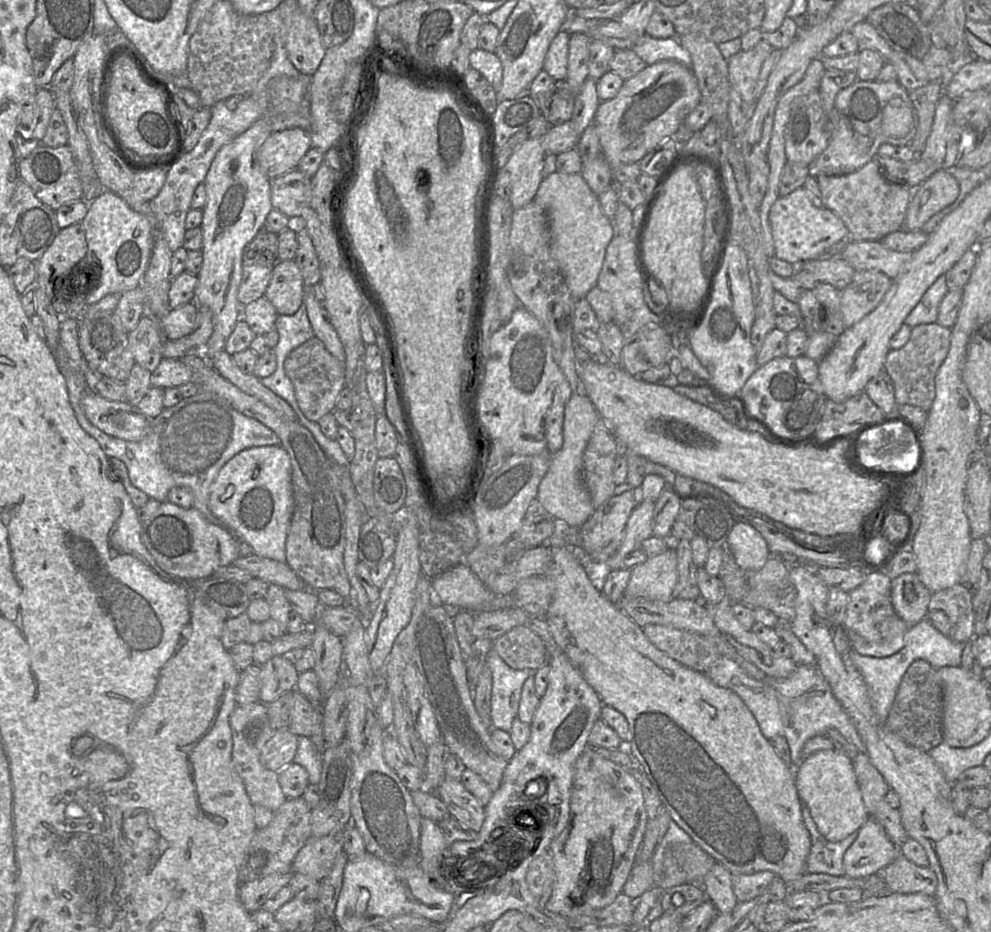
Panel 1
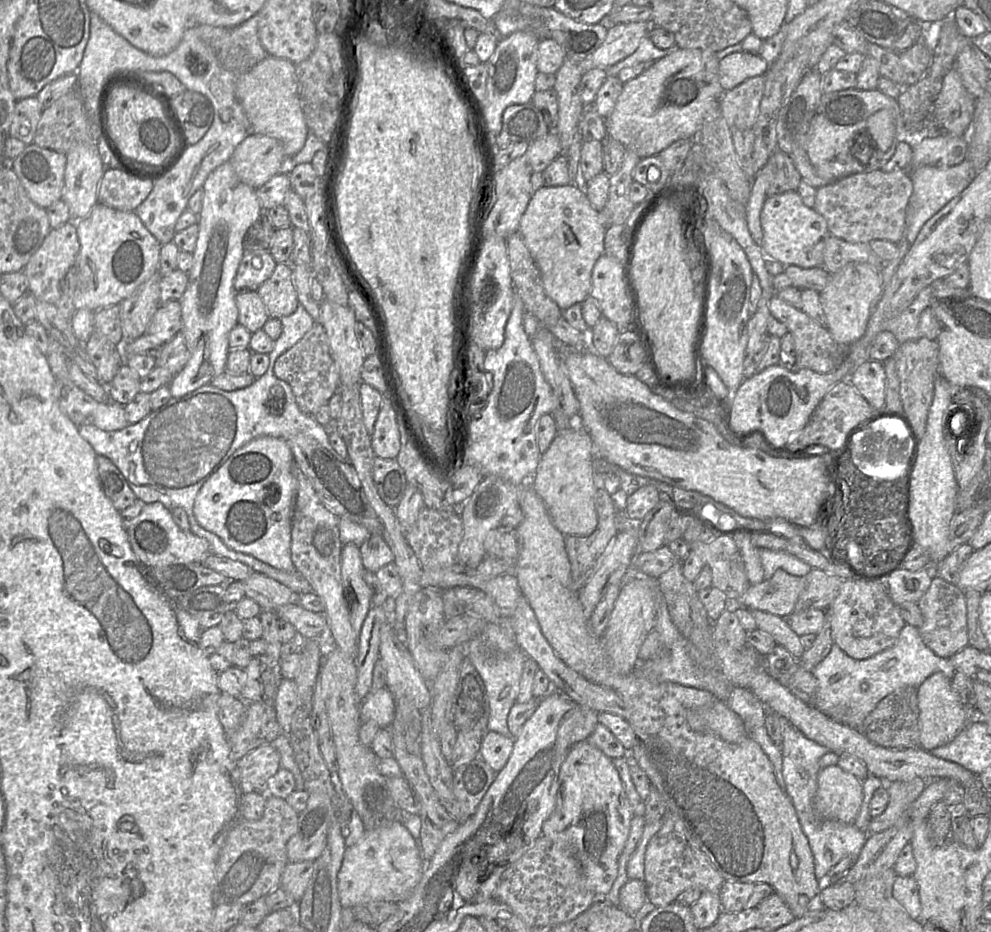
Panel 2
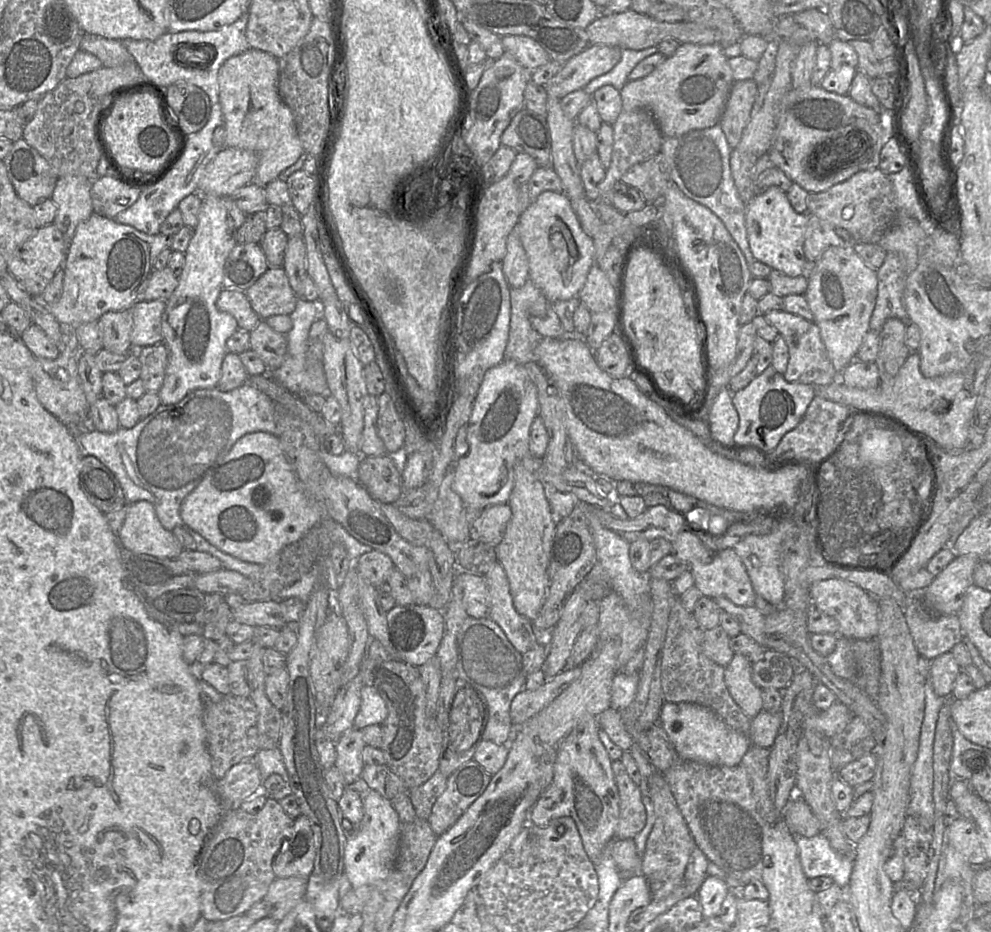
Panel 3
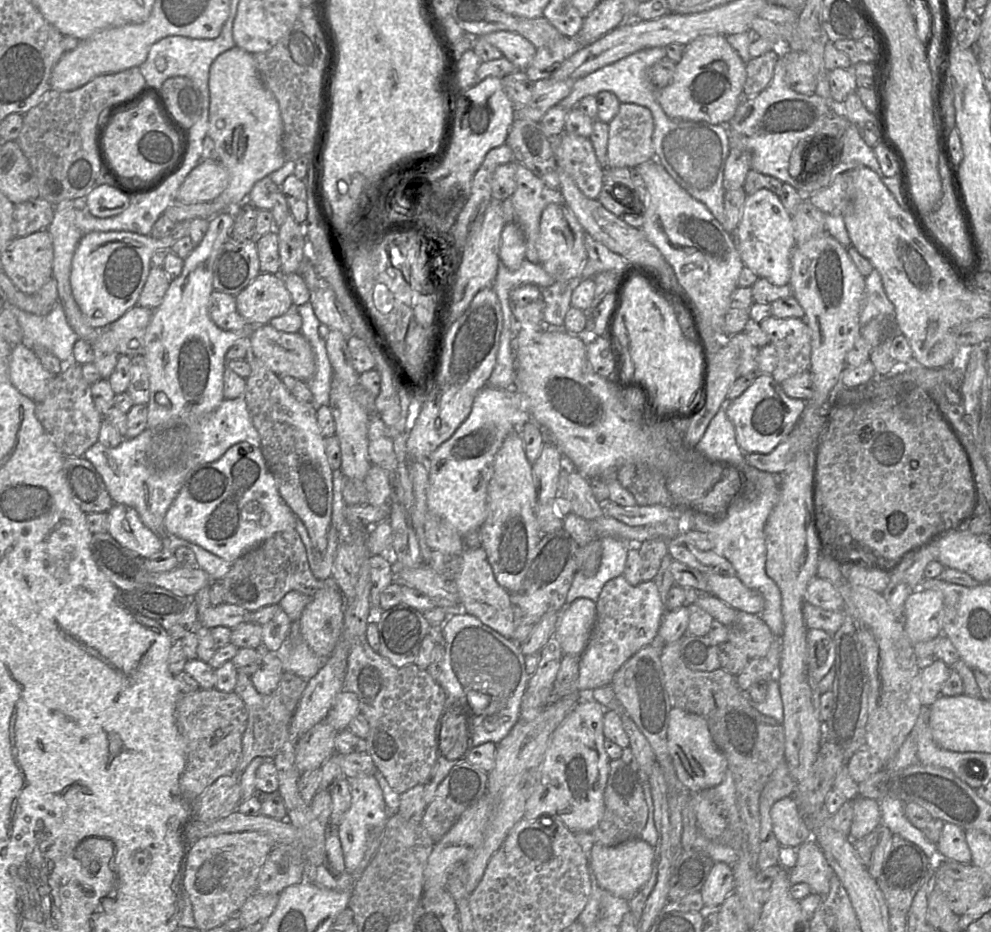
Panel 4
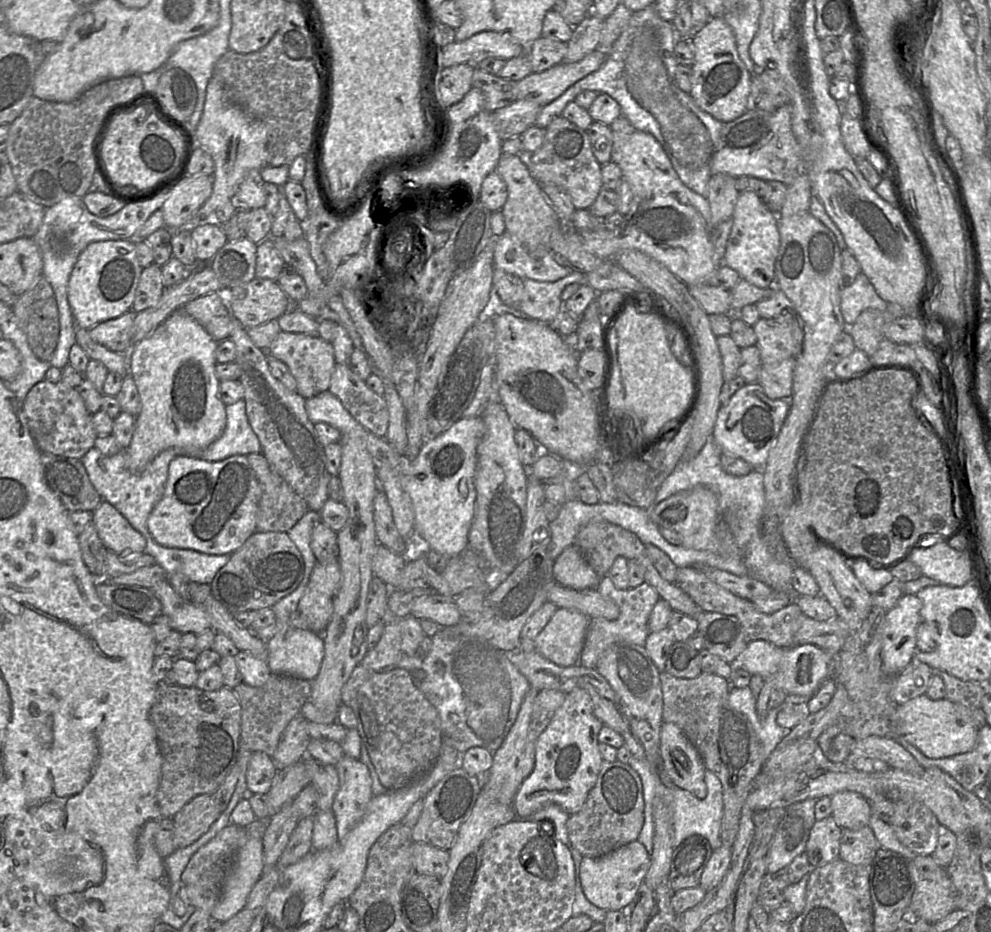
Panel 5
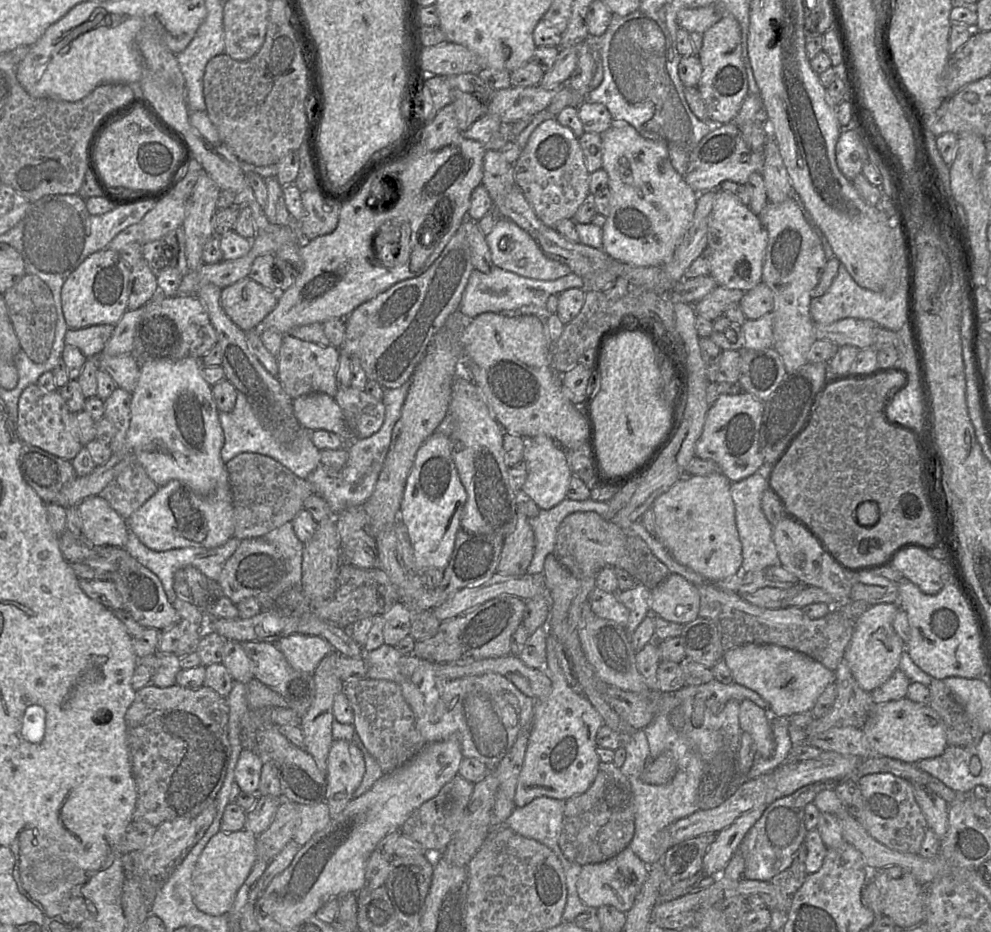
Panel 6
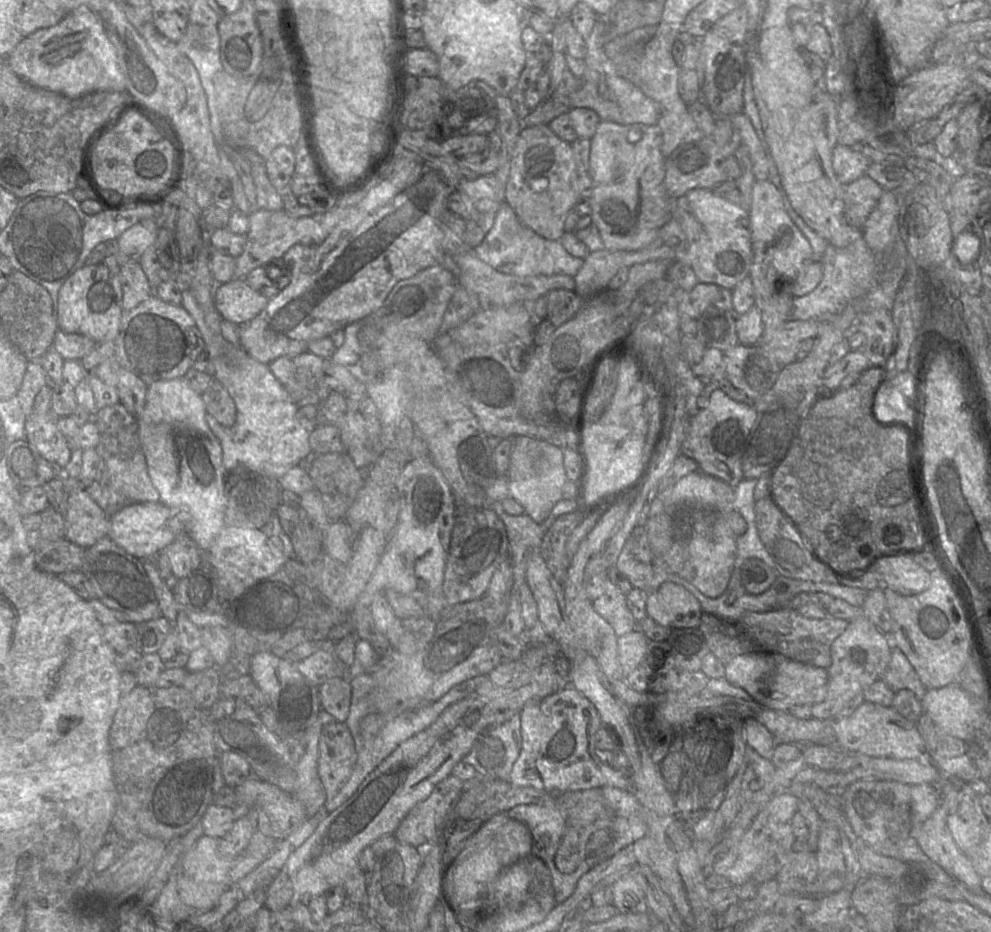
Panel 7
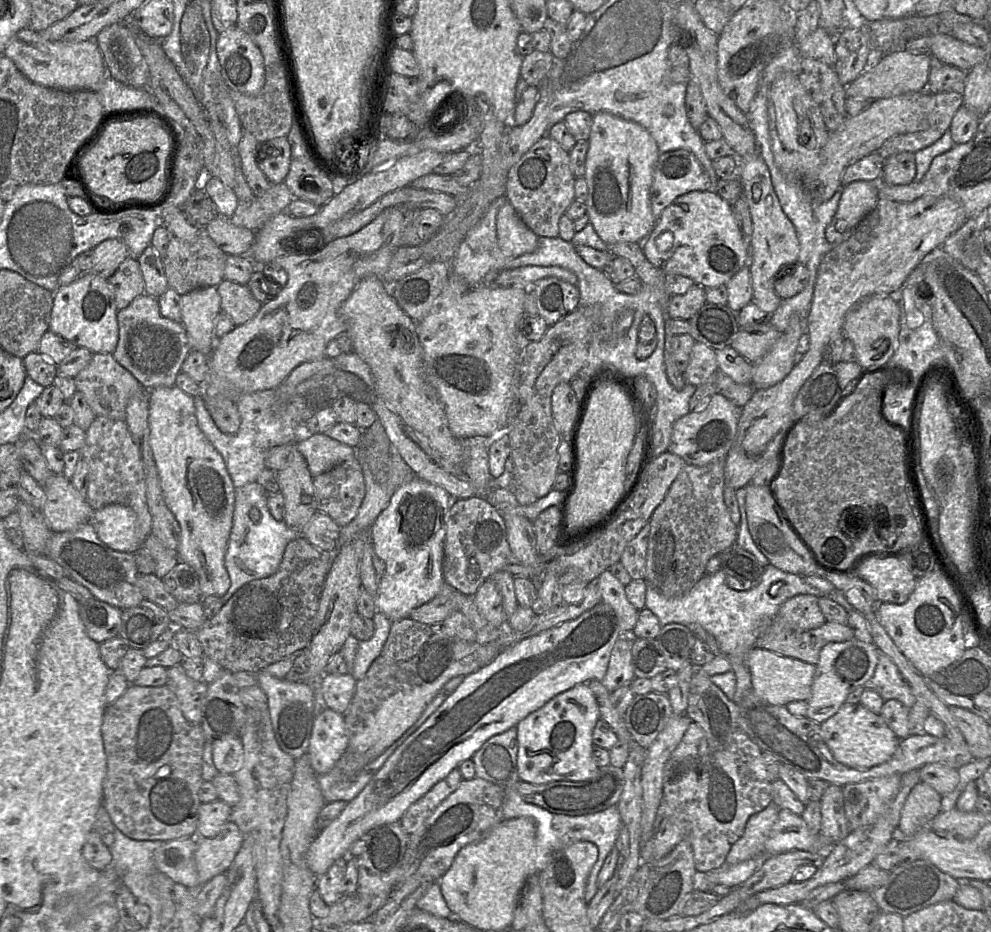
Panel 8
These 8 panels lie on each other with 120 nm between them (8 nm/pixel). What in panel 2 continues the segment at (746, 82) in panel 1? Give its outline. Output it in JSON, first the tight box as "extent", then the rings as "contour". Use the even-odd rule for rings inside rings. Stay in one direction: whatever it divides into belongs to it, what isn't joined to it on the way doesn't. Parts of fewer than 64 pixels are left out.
{"extent":[719,53,769,91],"contour":[[[731,53],[719,62],[719,84],[728,91],[749,78],[765,75],[769,65],[759,53]]]}

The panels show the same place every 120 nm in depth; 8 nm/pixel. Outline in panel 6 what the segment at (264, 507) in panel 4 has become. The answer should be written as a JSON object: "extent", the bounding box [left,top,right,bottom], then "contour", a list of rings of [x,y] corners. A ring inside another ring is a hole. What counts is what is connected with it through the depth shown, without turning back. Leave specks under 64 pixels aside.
{"extent":[126,480,234,551],"contour":[[[171,480],[166,485],[159,487],[157,492],[152,497],[150,497],[139,509],[137,509],[135,512],[133,512],[131,514],[131,516],[126,519],[126,523],[127,523],[129,531],[131,533],[135,534],[136,537],[140,540],[140,542],[142,544],[144,544],[147,548],[149,548],[151,550],[154,550],[154,551],[167,551],[167,550],[170,550],[170,549],[186,548],[186,547],[195,547],[195,548],[196,547],[203,547],[203,548],[207,548],[207,549],[219,547],[219,546],[225,544],[231,537],[234,536],[234,510],[233,510],[232,495],[231,495],[231,490],[230,490],[230,486],[229,486],[229,480],[228,480],[228,485],[225,486],[224,484],[219,484],[216,487],[216,489],[211,494],[209,494],[207,496],[203,496],[203,495],[195,493],[187,484],[185,484],[182,481]]]}

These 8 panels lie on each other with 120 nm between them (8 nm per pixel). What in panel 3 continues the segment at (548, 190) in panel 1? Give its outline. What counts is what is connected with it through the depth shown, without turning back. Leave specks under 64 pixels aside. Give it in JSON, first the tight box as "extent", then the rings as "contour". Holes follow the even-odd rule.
{"extent":[519,191,594,303],"contour":[[[544,191],[520,214],[519,236],[527,254],[529,279],[553,303],[577,297],[594,264],[593,240],[582,229],[564,192]]]}

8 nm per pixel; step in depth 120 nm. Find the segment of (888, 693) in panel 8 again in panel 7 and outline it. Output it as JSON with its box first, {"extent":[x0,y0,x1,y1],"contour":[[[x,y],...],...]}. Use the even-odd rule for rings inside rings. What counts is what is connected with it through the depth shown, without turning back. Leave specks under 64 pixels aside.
{"extent":[881,645,927,701],"contour":[[[891,645],[891,657],[881,679],[885,680],[894,692],[909,690],[921,701],[927,691],[904,652],[896,645]]]}

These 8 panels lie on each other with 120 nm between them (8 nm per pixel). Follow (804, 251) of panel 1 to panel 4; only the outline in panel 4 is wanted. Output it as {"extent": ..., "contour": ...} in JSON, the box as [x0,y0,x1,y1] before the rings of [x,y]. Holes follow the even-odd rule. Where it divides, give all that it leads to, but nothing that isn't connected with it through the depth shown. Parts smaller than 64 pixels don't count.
{"extent":[731,189,796,286],"contour":[[[767,189],[747,195],[740,221],[731,235],[745,267],[775,286],[789,283],[790,259],[796,242],[791,215],[782,205],[778,195]]]}

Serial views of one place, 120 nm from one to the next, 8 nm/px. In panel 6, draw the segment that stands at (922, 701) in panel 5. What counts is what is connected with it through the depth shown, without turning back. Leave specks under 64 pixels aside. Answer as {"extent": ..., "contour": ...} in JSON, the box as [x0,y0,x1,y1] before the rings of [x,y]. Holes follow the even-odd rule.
{"extent":[861,697,948,764],"contour":[[[907,697],[888,703],[875,704],[861,729],[870,746],[879,756],[910,764],[937,757],[948,747],[944,723],[938,713],[929,704],[919,704]]]}

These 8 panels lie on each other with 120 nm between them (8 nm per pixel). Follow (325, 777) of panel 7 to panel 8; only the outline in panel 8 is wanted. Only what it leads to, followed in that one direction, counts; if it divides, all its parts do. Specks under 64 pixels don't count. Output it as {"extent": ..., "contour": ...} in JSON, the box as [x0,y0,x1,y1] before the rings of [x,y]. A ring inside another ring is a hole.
{"extent":[306,708,348,775],"contour":[[[329,708],[315,715],[306,755],[317,775],[330,772],[348,746],[343,715]]]}

